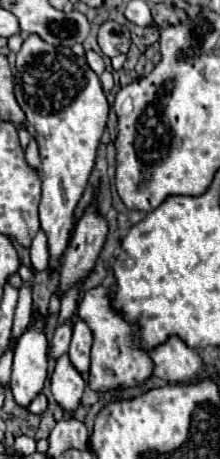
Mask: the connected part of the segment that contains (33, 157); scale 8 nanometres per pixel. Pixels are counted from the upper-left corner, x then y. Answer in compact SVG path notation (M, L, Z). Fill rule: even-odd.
M32 138L28 148L26 148L26 160L32 168L38 168L40 166L40 154L38 154L38 146L36 146L36 140Z

